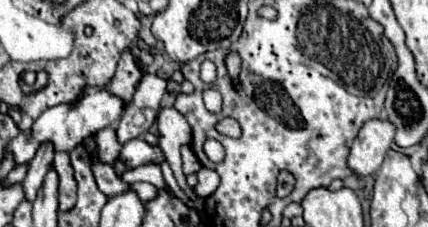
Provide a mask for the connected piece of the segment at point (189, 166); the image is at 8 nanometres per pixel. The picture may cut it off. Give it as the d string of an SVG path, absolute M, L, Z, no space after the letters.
M184 145L182 147L182 161L184 161L184 173L186 175L190 175L190 173L196 173L202 165L200 165L200 161L196 159L196 155L192 153L192 149L188 147L188 145Z

